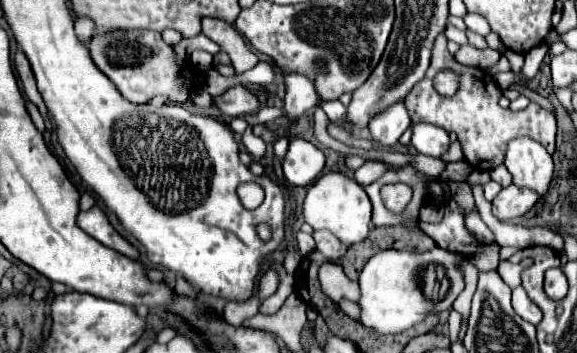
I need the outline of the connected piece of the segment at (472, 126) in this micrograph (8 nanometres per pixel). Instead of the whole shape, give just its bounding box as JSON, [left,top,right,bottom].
[405,34,555,172]

